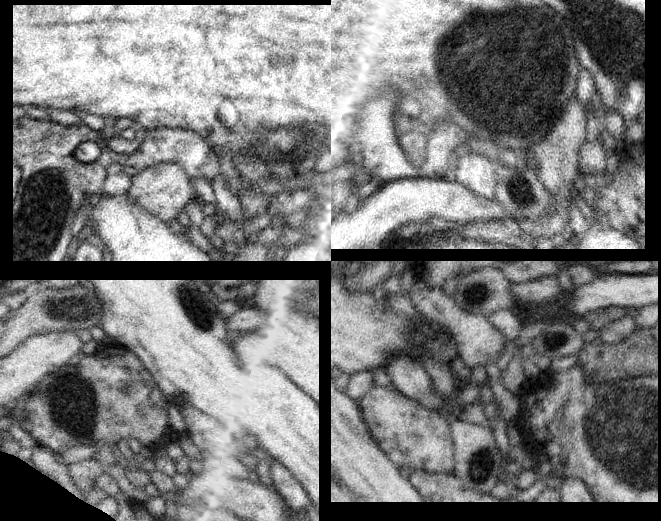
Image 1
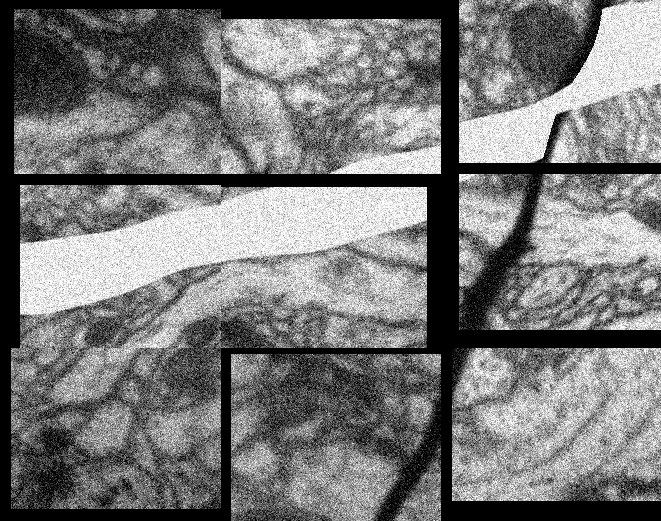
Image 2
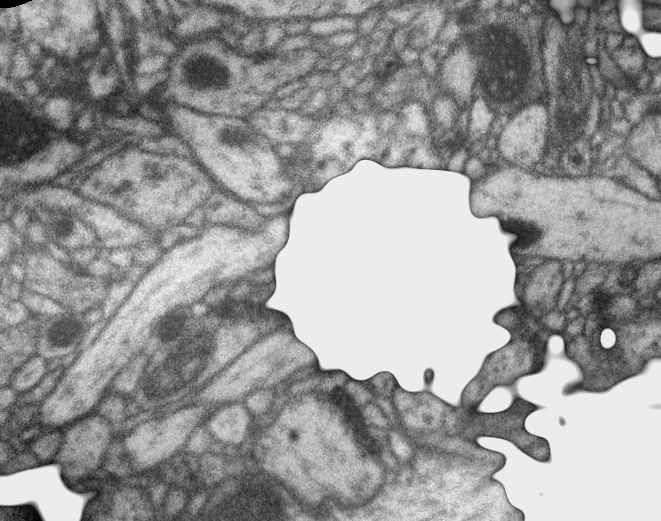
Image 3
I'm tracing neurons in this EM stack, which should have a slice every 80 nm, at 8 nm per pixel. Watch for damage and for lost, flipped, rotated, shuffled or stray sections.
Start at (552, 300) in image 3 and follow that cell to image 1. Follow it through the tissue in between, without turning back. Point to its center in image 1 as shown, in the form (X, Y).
(162, 191)

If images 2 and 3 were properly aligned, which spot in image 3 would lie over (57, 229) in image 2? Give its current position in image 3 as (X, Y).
(52, 280)

